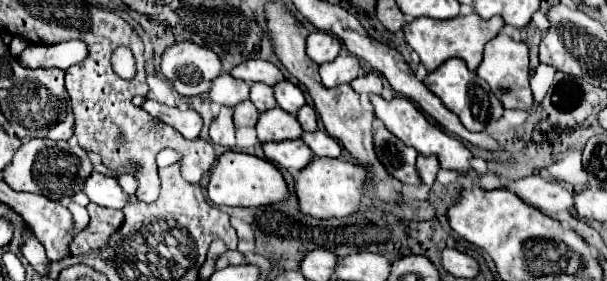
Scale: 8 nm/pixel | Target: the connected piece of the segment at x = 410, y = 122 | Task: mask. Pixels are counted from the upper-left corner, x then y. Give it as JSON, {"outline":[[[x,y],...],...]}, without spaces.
{"outline":[[[374,94],[370,96],[370,102],[372,102],[372,106],[374,106],[376,118],[380,118],[380,120],[384,122],[384,126],[386,126],[396,138],[400,138],[406,146],[416,148],[416,150],[418,150],[420,154],[424,154],[424,156],[430,156],[430,154],[438,156],[442,168],[456,170],[456,172],[468,172],[468,170],[470,170],[470,164],[468,164],[468,160],[472,158],[470,150],[468,150],[460,140],[456,140],[454,136],[446,134],[444,130],[440,130],[440,128],[434,126],[432,122],[428,122],[426,116],[416,108],[414,102],[410,102],[408,98],[400,98],[400,96],[396,96],[396,98],[392,98],[392,100],[384,100],[382,96],[374,96]]]}

